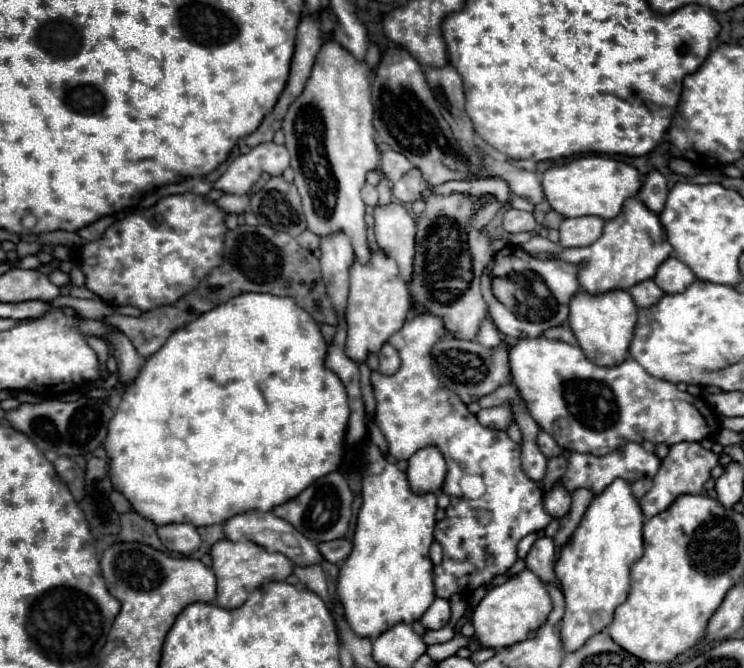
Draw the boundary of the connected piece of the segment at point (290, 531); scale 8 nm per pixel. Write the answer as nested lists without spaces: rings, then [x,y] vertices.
[[[258,510],[240,512],[238,516],[232,516],[230,520],[224,522],[224,534],[226,534],[226,540],[230,540],[230,542],[238,542],[238,536],[244,534],[246,540],[250,540],[250,542],[266,548],[268,552],[280,552],[280,554],[288,556],[298,566],[318,564],[322,560],[316,542],[312,542],[306,536],[302,536],[290,522],[274,516],[272,512],[258,512]]]

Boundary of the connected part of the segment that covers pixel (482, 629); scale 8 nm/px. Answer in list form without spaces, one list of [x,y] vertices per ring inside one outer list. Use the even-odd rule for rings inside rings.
[[[524,568],[522,572],[510,576],[504,584],[490,588],[476,606],[470,622],[474,624],[478,642],[484,648],[504,648],[526,640],[530,630],[538,630],[542,626],[550,610],[552,598],[548,594],[546,584],[532,570]]]

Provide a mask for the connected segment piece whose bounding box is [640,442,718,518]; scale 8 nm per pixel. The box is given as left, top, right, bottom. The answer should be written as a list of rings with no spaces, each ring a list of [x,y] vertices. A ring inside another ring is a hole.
[[[680,442],[670,446],[668,456],[662,460],[658,474],[654,476],[654,486],[650,492],[640,498],[640,508],[646,518],[652,518],[664,512],[680,494],[702,494],[704,482],[710,478],[710,470],[718,464],[718,454],[702,448],[698,442]]]

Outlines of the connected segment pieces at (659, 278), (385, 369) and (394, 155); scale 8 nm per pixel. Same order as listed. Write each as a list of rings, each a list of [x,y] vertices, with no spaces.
[[[670,256],[658,266],[658,272],[654,274],[654,282],[666,294],[676,294],[676,292],[684,292],[694,282],[694,274],[686,264]]]
[[[384,344],[378,350],[378,362],[380,362],[378,372],[384,376],[392,376],[400,368],[400,356],[398,356],[396,348],[392,348],[390,344]]]
[[[384,150],[382,152],[382,172],[388,180],[396,182],[408,170],[412,170],[412,164],[410,164],[410,160],[406,160],[406,156],[402,156],[400,152],[394,152],[394,150]]]

